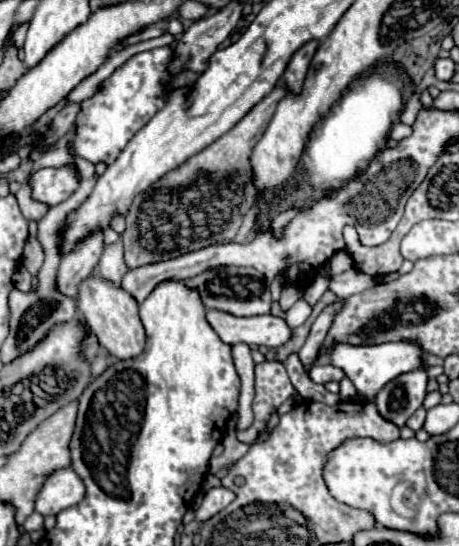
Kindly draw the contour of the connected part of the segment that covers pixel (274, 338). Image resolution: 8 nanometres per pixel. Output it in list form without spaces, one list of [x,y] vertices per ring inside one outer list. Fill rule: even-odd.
[[[210,309],[206,311],[206,321],[228,345],[242,341],[246,345],[258,347],[280,347],[290,339],[290,327],[286,325],[286,321],[272,315],[234,317],[230,313]]]

